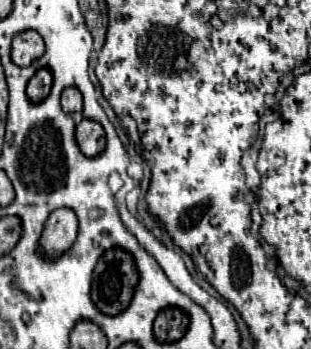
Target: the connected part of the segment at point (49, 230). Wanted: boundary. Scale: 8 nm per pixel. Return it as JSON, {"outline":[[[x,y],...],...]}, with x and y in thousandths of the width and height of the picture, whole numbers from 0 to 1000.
{"outline":[[[222,596],[164,607],[125,682],[125,728],[170,745],[215,722],[248,682],[248,619]]]}

